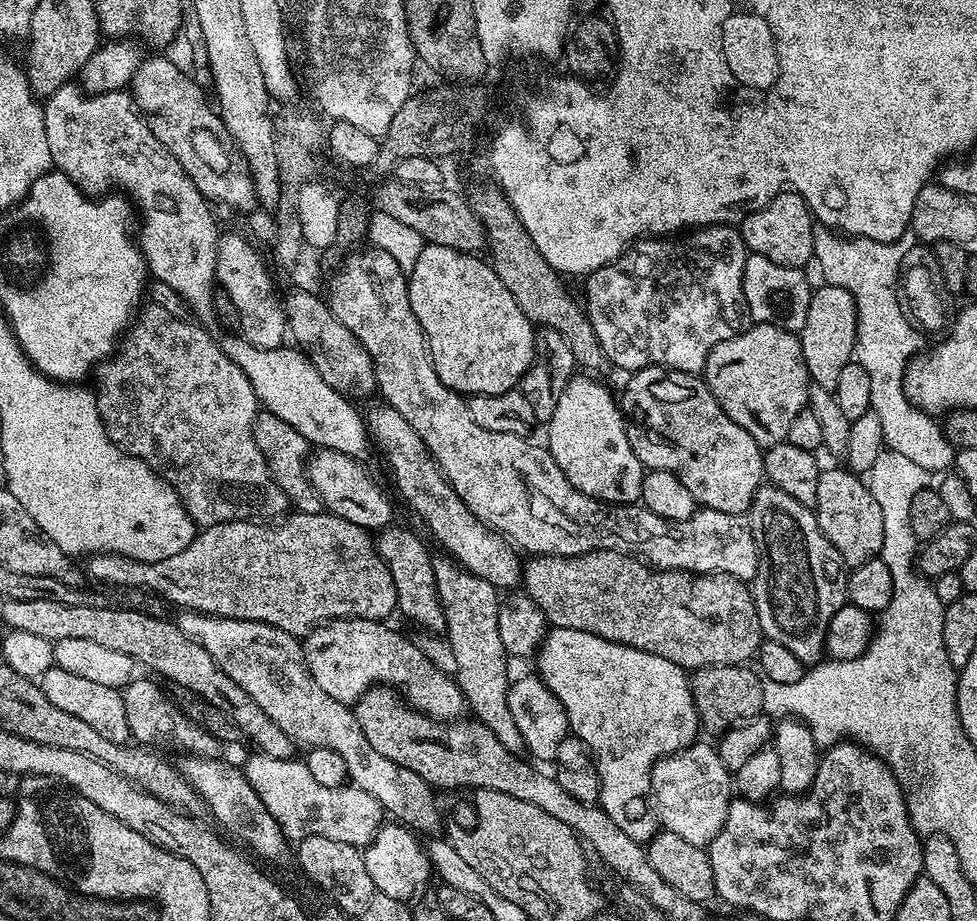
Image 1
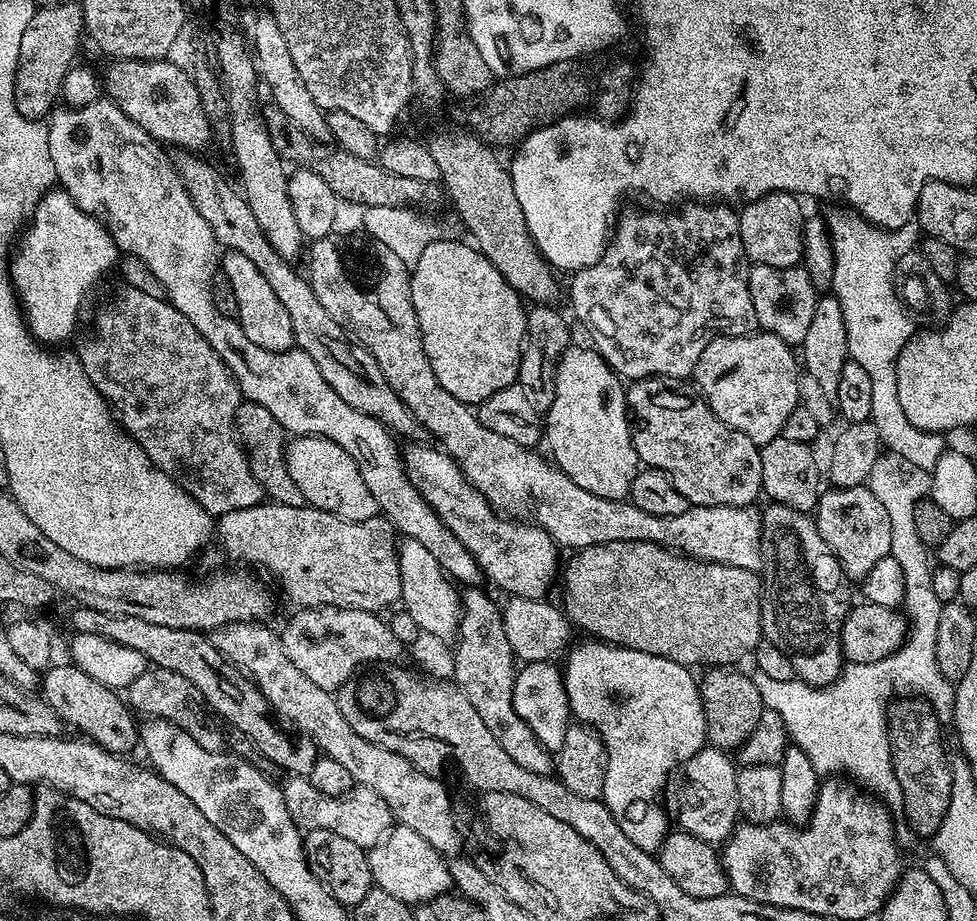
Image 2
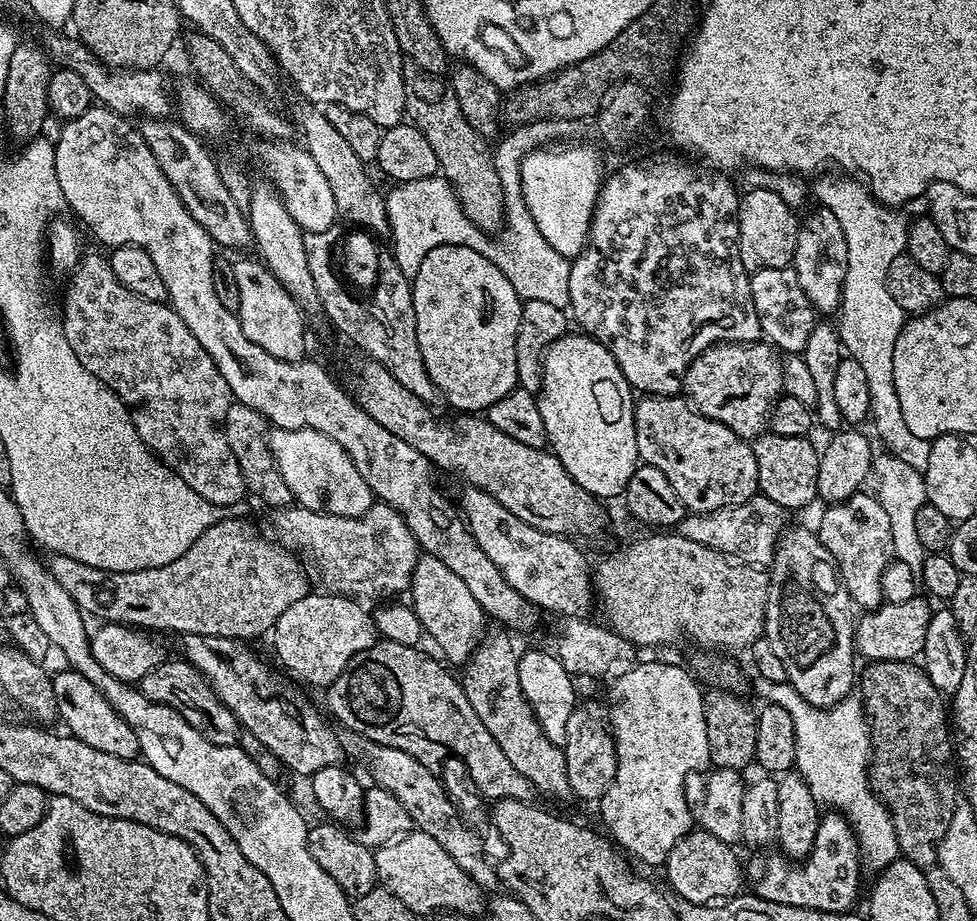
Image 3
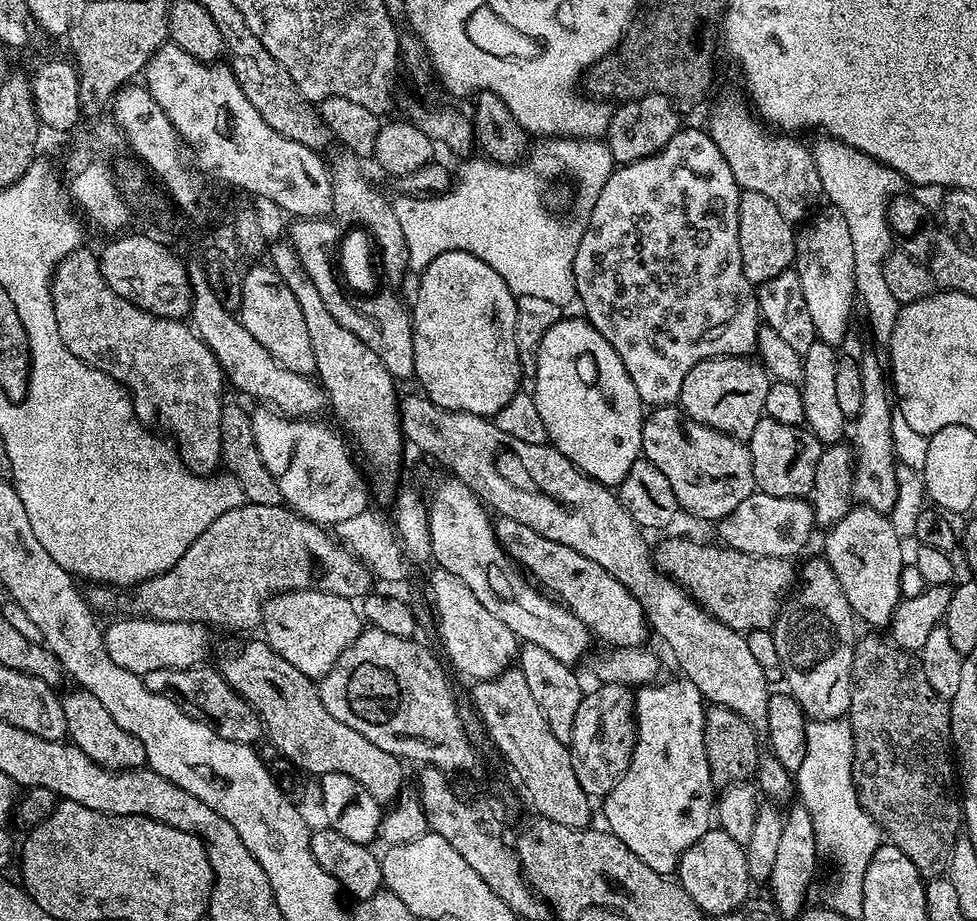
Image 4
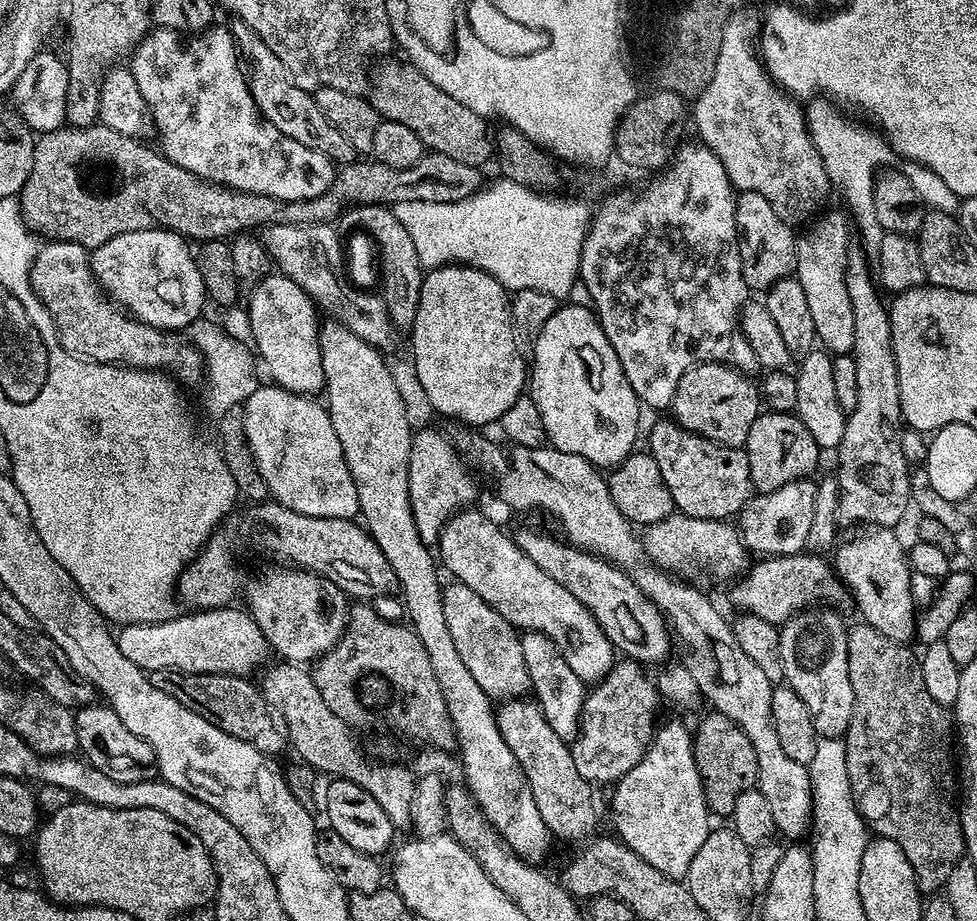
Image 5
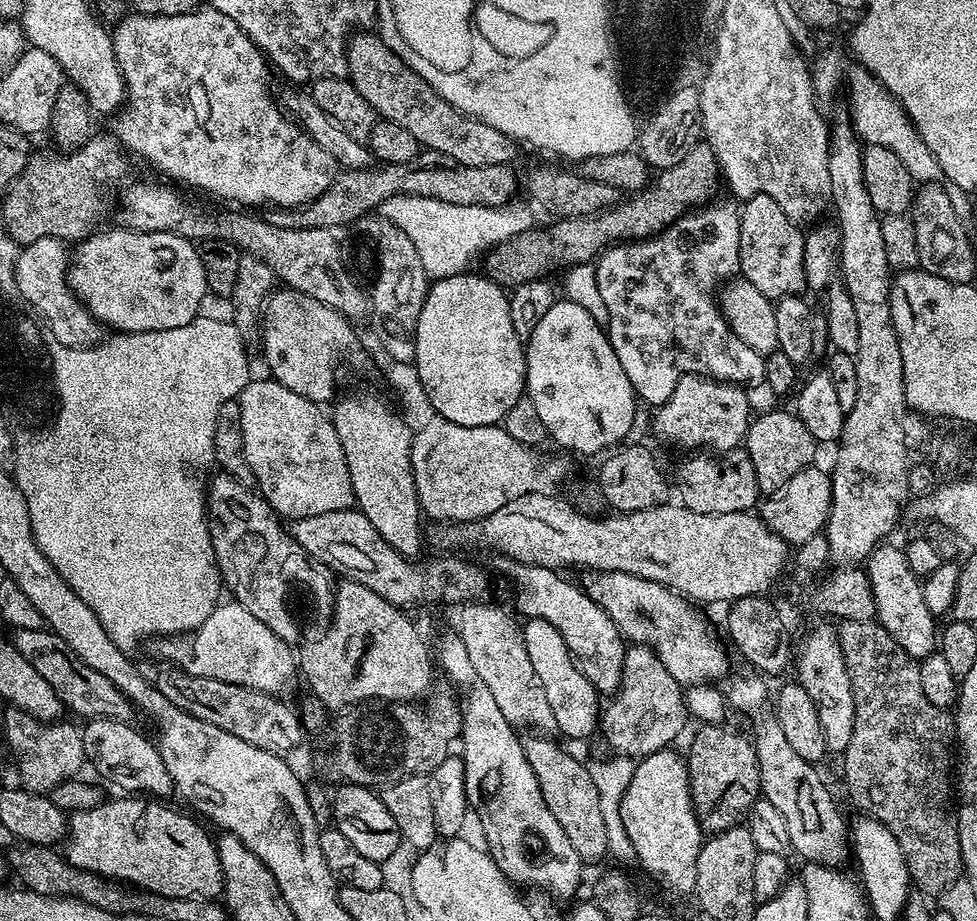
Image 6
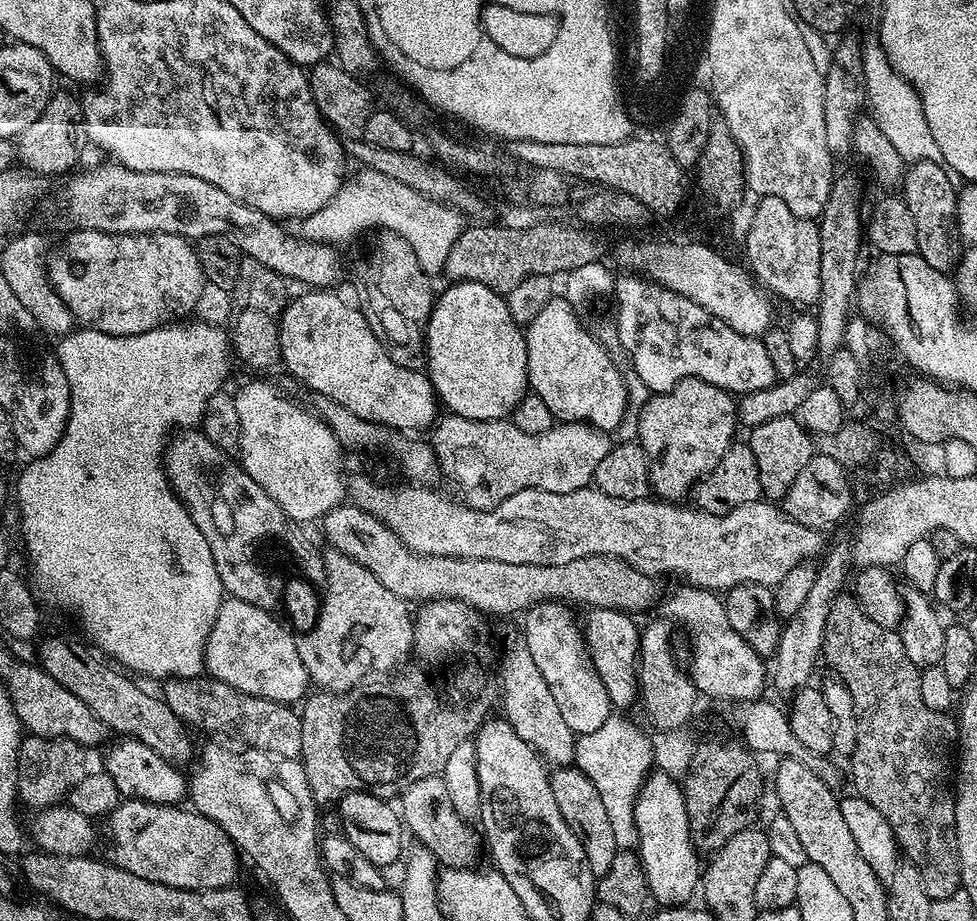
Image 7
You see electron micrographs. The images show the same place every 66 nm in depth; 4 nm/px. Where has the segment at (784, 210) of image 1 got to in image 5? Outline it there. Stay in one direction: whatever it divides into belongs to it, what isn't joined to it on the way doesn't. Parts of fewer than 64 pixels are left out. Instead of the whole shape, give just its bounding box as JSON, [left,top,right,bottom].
[736,192,797,290]

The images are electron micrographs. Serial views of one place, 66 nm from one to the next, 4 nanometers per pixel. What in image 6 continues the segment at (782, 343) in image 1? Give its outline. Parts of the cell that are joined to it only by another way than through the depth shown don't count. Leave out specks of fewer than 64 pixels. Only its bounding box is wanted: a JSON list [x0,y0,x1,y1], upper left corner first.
[652,372,750,454]

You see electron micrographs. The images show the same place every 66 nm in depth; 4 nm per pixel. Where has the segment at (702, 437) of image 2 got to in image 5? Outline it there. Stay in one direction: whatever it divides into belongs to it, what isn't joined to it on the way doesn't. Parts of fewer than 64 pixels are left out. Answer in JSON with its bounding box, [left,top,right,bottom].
[647,430,754,521]

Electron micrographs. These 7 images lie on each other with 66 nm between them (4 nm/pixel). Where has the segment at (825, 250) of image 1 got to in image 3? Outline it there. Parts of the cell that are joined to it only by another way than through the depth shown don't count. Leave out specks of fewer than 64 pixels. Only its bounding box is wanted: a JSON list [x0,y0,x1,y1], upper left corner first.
[816,174,930,472]

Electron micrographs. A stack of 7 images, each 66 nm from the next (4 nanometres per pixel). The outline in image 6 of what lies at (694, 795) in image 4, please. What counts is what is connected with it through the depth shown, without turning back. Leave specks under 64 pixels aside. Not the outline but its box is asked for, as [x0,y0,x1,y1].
[621,750,702,893]

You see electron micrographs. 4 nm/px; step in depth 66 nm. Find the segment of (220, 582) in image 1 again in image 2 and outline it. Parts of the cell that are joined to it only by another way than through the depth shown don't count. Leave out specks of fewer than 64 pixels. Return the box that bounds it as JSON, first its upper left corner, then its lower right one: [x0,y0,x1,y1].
[214,502,402,613]

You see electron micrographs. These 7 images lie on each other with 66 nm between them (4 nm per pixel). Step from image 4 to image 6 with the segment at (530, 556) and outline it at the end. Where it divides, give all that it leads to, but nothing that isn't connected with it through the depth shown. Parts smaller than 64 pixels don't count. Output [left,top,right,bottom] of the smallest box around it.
[578,570,729,686]

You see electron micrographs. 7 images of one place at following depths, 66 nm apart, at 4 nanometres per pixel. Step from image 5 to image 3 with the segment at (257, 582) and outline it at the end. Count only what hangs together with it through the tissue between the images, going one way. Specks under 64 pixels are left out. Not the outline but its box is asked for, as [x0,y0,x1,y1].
[270,594,378,690]

